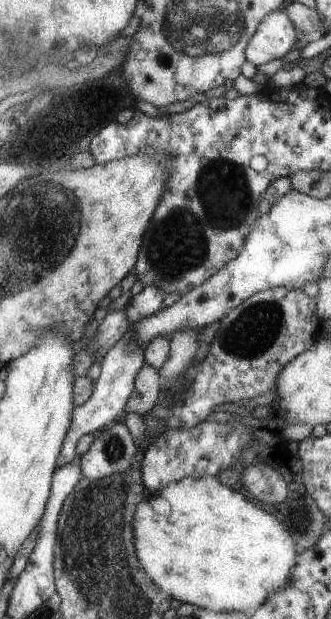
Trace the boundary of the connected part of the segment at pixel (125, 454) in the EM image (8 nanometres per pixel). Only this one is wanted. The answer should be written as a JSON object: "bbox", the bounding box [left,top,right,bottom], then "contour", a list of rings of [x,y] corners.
{"bbox":[82,422,138,481],"contour":[[[115,422],[97,433],[92,446],[82,455],[82,477],[99,481],[126,472],[134,464],[138,451],[126,425]]]}

